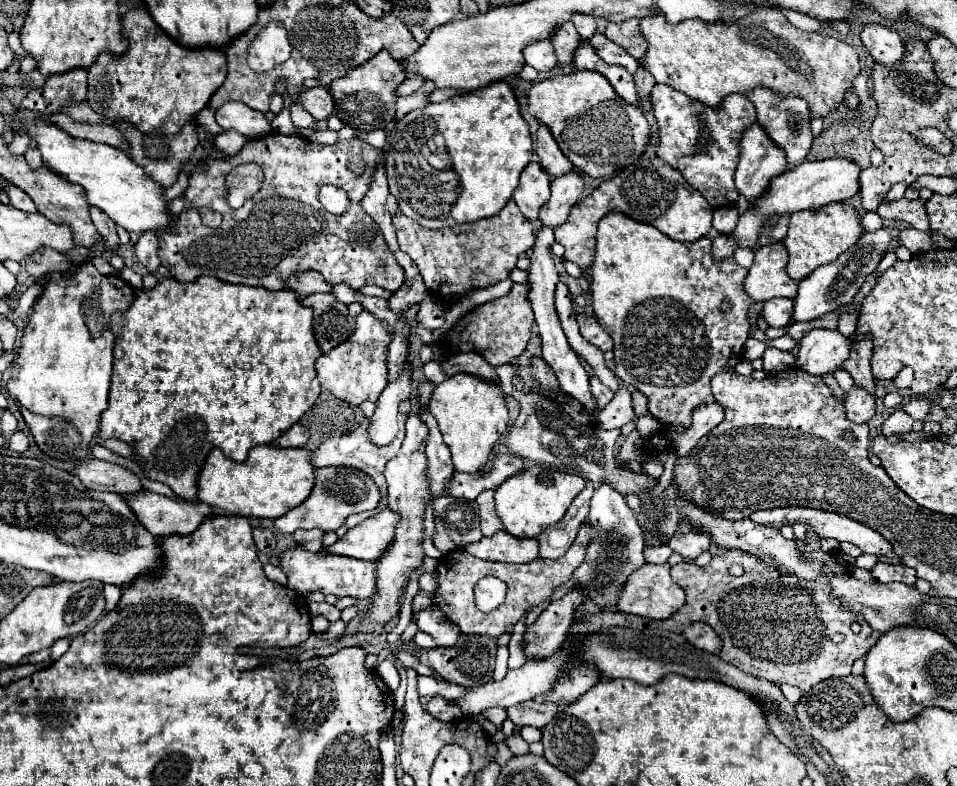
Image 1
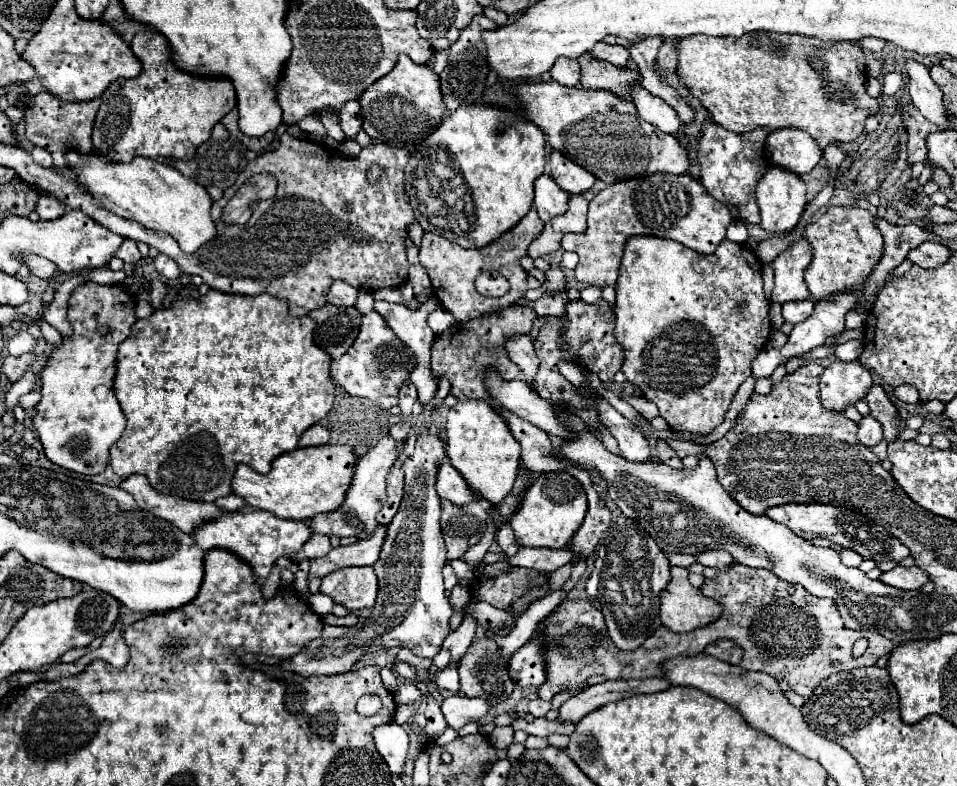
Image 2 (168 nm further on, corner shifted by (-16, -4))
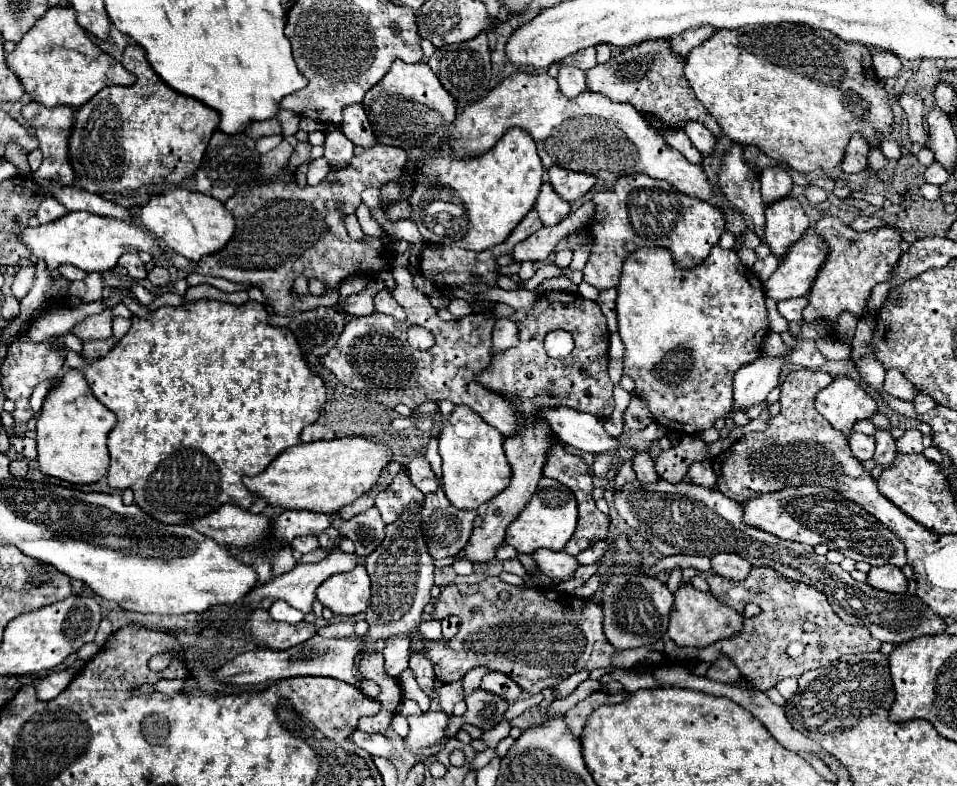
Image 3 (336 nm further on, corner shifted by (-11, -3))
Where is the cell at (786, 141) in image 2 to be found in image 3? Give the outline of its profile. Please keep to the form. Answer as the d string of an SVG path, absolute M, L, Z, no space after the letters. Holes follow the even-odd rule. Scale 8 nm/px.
M783 167L765 169L761 175L761 197L763 205L771 205L779 199L785 199L791 191L791 177L789 171Z

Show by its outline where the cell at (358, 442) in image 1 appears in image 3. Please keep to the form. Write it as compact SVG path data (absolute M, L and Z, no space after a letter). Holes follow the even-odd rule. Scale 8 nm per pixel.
M401 469L393 479L393 483L377 495L375 507L379 509L385 523L395 523L413 505L421 503L423 507L423 499L425 499L423 493L411 487L411 479L407 479L405 469Z

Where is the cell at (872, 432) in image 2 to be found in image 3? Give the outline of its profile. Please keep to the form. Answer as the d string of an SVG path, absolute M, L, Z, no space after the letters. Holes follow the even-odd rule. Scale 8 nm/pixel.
M853 433L851 439L849 439L849 447L851 447L851 453L857 461L865 463L867 459L873 457L875 453L875 439L873 437L867 437L863 433Z

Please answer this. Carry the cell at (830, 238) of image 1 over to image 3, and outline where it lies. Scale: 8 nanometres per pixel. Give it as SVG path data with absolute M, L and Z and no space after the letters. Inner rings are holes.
M823 217L817 223L815 231L827 241L829 257L811 287L809 307L803 311L803 321L815 323L815 319L825 319L831 327L829 333L833 337L837 329L837 319L841 317L841 313L851 313L859 319L867 309L873 287L877 283L891 279L893 269L903 255L899 247L903 241L903 235L897 227L891 227L891 225L857 233L849 225L841 223L837 217Z

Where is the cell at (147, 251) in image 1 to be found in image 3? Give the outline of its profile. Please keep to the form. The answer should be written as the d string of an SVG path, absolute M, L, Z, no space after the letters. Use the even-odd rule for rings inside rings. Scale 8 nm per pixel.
M155 267L149 275L149 281L155 285L155 287L167 287L169 285L169 271L165 267Z

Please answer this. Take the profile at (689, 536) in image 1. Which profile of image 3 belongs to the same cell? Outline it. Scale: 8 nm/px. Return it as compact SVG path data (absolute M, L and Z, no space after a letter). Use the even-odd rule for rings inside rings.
M721 553L713 557L713 571L729 581L741 581L749 575L751 563L733 553Z

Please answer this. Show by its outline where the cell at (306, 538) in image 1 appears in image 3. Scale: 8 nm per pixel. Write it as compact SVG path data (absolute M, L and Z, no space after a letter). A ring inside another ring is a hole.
M301 535L291 541L291 549L299 551L299 553L309 553L309 551L315 551L317 547L319 547L319 541L315 535Z

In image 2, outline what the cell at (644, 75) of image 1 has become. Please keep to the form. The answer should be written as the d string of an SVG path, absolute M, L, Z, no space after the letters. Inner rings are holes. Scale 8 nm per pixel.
M668 38L668 40L664 40L664 44L662 44L662 48L660 48L660 52L658 52L658 58L656 58L656 64L658 64L658 72L660 72L660 76L670 76L670 74L674 74L676 72L676 52L672 50L672 44L674 44L676 40L674 38Z

